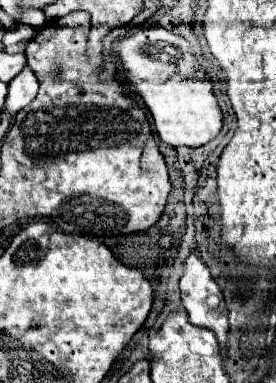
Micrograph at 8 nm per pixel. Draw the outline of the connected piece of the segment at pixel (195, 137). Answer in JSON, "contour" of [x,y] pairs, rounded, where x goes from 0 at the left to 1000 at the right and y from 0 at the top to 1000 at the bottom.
{"contour":[[[493,70],[493,81],[428,107],[428,154],[442,175],[464,185],[464,217],[478,217],[478,238],[507,248],[558,305],[558,326],[572,358],[623,384],[732,384],[768,368],[804,337],[804,290],[768,238],[768,206],[746,180],[717,164],[696,117],[587,70]]]}

